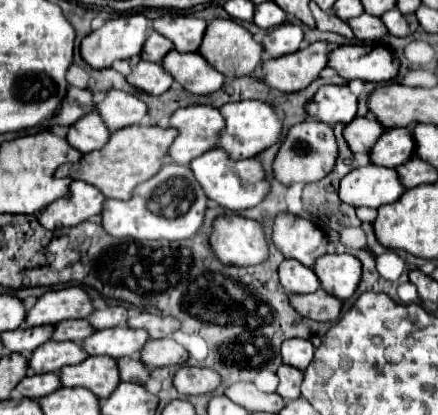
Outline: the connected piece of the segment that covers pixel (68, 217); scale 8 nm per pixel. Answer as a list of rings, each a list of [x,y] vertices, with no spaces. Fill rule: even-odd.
[[[74,181],[70,183],[70,197],[56,199],[52,205],[42,209],[38,221],[44,229],[74,227],[90,217],[96,217],[102,211],[104,201],[106,197],[90,183]]]

